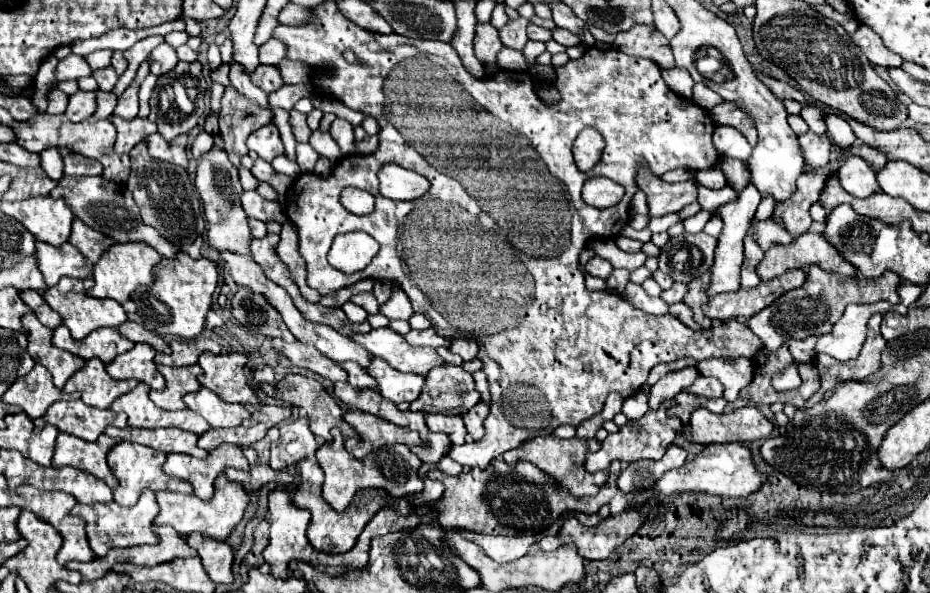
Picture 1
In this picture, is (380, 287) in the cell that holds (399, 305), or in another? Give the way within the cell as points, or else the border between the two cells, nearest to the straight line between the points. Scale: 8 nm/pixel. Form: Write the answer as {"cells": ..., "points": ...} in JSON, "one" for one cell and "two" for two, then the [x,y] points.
{"cells":"two","points":[[380,305],[383,305],[384,303],[386,303],[388,299],[390,299],[392,287],[394,285]]}

